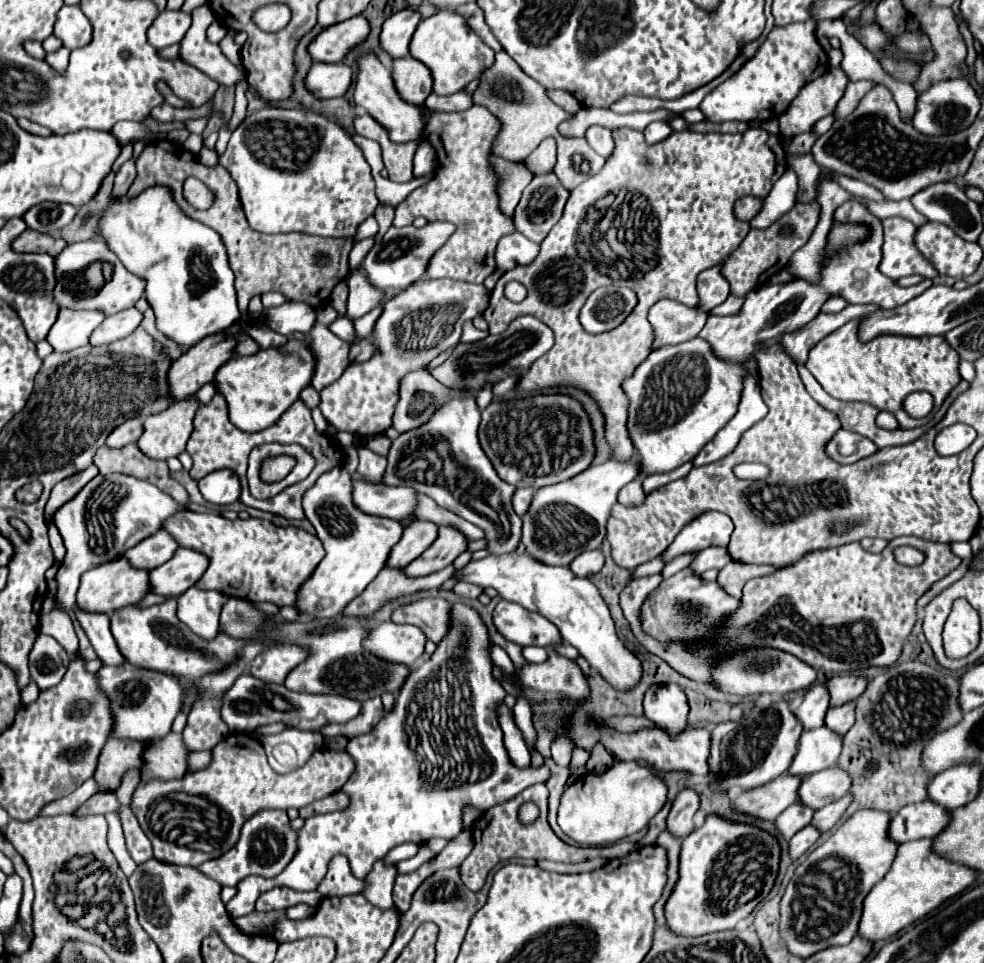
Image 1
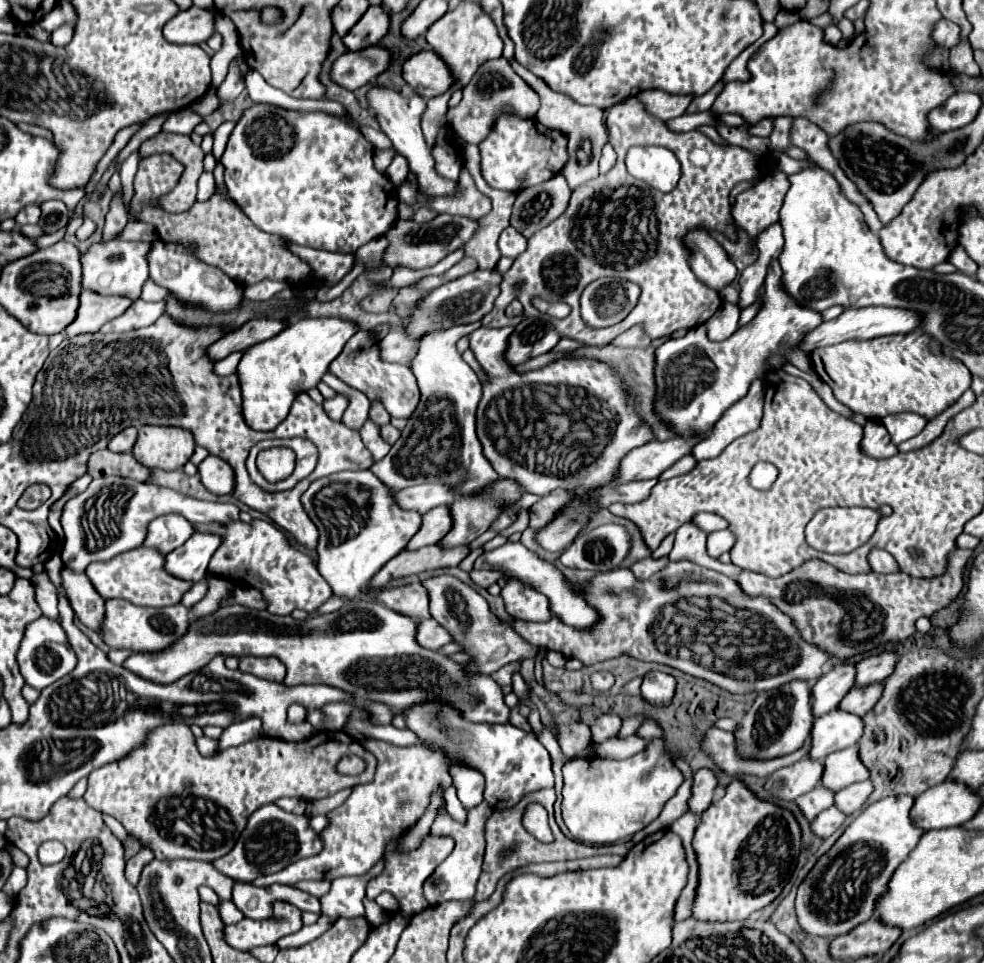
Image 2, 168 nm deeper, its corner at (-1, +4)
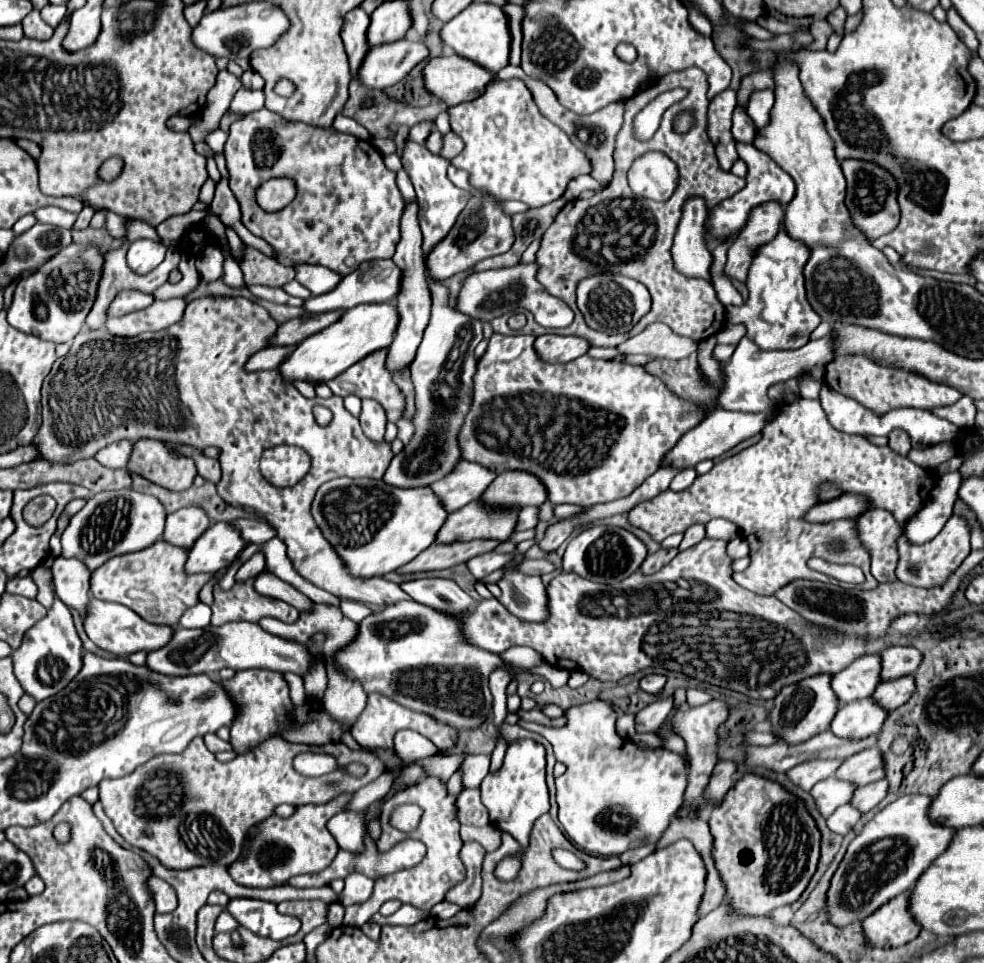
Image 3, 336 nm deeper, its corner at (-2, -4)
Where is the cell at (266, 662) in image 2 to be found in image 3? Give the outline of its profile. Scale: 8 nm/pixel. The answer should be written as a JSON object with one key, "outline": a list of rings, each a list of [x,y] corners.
{"outline":[[[245,669],[237,671],[231,679],[219,681],[231,701],[237,705],[237,715],[231,727],[231,747],[235,753],[247,753],[265,739],[273,735],[281,735],[291,743],[307,743],[307,745],[325,745],[331,741],[341,741],[341,737],[351,731],[351,725],[343,725],[333,721],[331,715],[323,709],[321,701],[305,701],[303,705],[295,707],[289,697],[289,687],[283,681],[281,673],[267,671],[267,669]]]}

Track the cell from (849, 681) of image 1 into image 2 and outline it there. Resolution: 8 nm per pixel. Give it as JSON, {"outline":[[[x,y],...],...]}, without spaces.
{"outline":[[[880,653],[856,663],[856,677],[854,687],[866,687],[870,683],[882,683],[890,671],[894,671],[896,655],[894,653]]]}

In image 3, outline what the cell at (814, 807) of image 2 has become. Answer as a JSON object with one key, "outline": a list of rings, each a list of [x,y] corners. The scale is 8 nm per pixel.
{"outline":[[[831,777],[831,779],[823,779],[821,783],[817,783],[811,789],[811,793],[813,793],[823,817],[829,817],[837,807],[851,801],[855,789],[857,789],[857,785],[837,779],[837,777]]]}

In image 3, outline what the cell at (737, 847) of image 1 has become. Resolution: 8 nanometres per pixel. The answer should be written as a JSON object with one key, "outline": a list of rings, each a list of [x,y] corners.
{"outline":[[[745,773],[731,789],[729,793],[725,795],[723,803],[717,805],[711,815],[709,815],[709,827],[711,827],[711,835],[713,835],[713,859],[715,859],[715,865],[721,873],[721,879],[725,881],[725,887],[727,887],[727,899],[731,901],[731,907],[733,911],[739,911],[741,915],[769,915],[773,909],[781,907],[781,905],[789,905],[789,903],[795,903],[801,893],[807,889],[813,873],[817,871],[817,863],[819,863],[819,853],[821,853],[821,831],[817,829],[817,823],[815,819],[809,815],[807,807],[805,807],[805,801],[795,797],[793,793],[789,793],[781,783],[775,783],[771,779],[765,779],[765,777],[759,777],[755,773]]]}

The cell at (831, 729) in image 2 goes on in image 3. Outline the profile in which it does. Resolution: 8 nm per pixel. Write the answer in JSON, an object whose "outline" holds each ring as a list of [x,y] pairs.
{"outline":[[[873,697],[857,699],[839,707],[831,723],[831,731],[843,739],[863,739],[863,735],[877,735],[887,715],[889,711],[883,709]]]}

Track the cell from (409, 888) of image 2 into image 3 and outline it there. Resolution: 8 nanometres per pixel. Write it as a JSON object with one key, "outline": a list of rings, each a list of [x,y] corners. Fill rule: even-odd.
{"outline":[[[425,777],[421,779],[419,783],[395,793],[385,805],[383,805],[383,813],[381,813],[381,827],[383,827],[383,833],[377,841],[377,848],[380,852],[387,852],[391,850],[399,841],[405,841],[405,839],[419,839],[427,845],[427,855],[425,859],[411,867],[411,869],[401,869],[401,871],[395,871],[391,875],[383,875],[383,877],[377,877],[375,879],[375,887],[373,887],[373,893],[367,901],[363,903],[357,903],[357,905],[351,905],[347,907],[345,911],[345,919],[343,919],[343,925],[353,925],[353,927],[361,927],[363,923],[367,923],[377,911],[379,907],[389,901],[389,899],[399,899],[401,903],[409,903],[413,907],[419,907],[423,911],[431,911],[433,905],[445,901],[445,895],[447,891],[461,883],[465,879],[465,865],[461,861],[461,857],[457,857],[457,853],[461,851],[461,837],[457,837],[459,833],[459,821],[457,821],[457,807],[455,807],[455,801],[457,801],[457,795],[451,795],[447,791],[447,783],[441,781],[439,777]],[[403,803],[415,803],[423,809],[423,819],[419,823],[419,827],[415,829],[415,833],[411,835],[403,835],[401,831],[395,831],[389,827],[389,815],[391,811],[397,807],[397,805],[403,805]]]}

